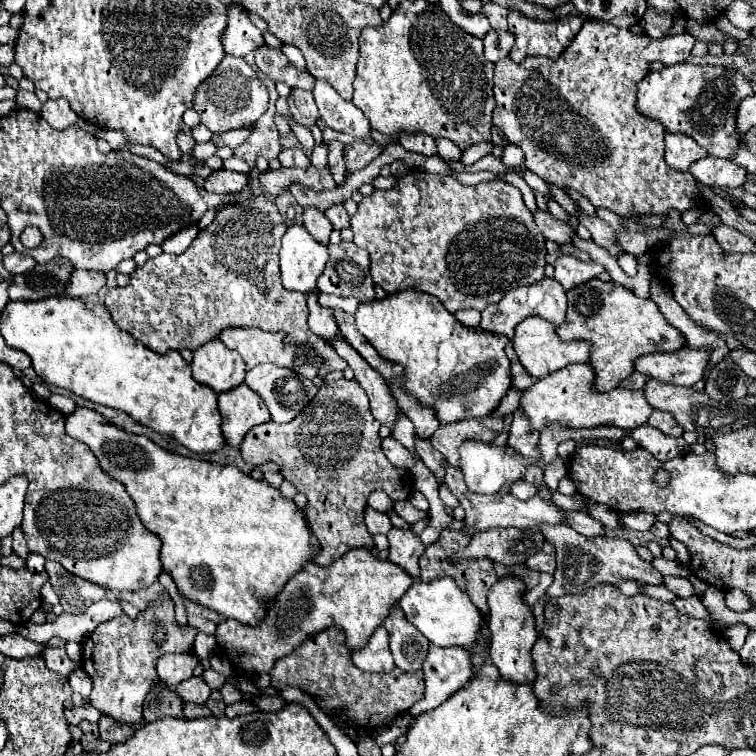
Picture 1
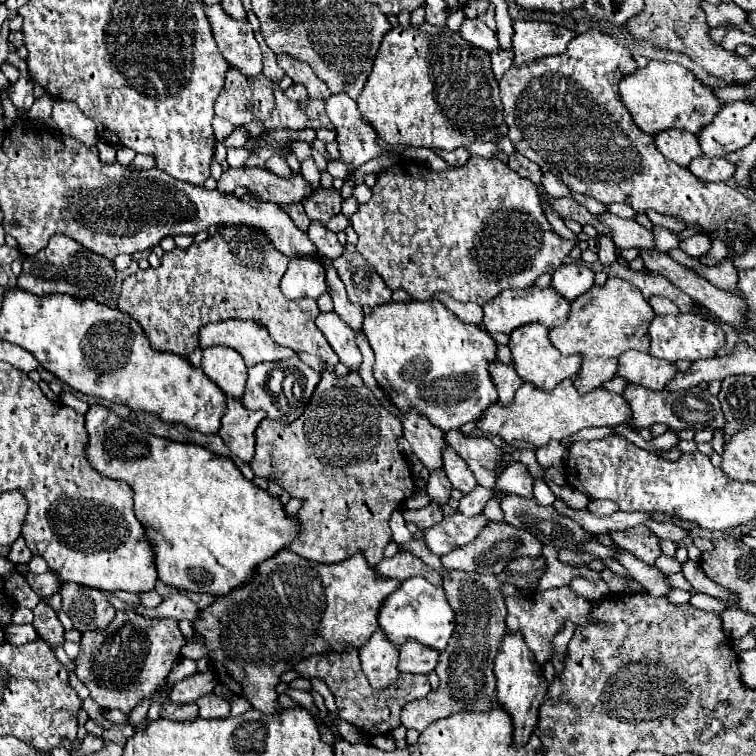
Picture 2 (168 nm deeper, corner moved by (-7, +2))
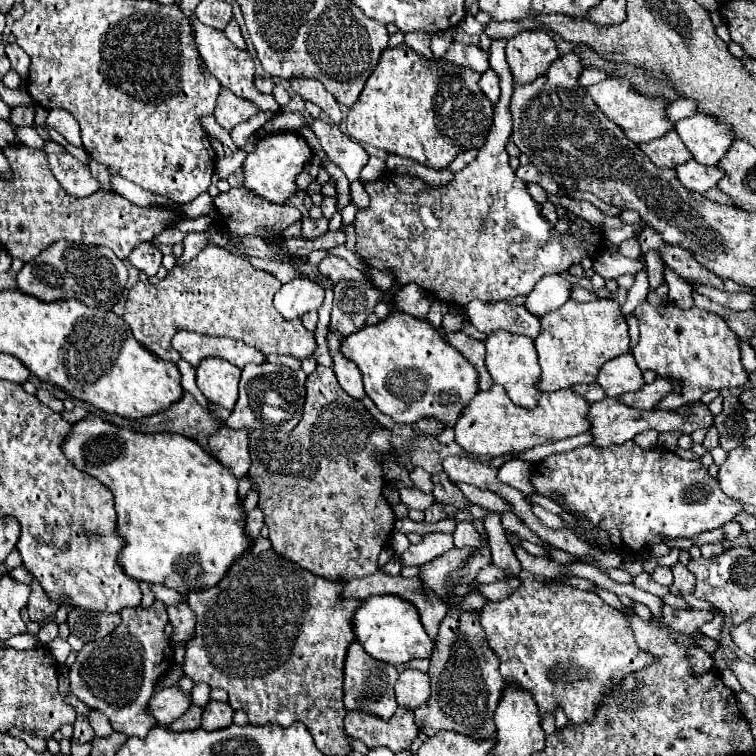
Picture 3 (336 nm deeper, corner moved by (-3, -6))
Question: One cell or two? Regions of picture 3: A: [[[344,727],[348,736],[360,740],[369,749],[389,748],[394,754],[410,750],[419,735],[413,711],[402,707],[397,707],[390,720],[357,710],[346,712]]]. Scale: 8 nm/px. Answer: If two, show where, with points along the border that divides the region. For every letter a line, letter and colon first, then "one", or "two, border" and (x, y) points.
A: one

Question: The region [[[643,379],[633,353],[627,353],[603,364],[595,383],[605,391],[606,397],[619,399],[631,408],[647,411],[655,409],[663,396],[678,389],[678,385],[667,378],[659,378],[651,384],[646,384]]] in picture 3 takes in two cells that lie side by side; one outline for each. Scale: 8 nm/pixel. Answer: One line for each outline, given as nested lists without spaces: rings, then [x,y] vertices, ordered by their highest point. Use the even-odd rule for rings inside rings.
[[[633,353],[612,358],[600,368],[595,383],[605,391],[606,397],[616,399],[627,392],[636,392],[646,383]]]
[[[659,378],[651,384],[643,385],[643,388],[640,388],[639,391],[627,392],[622,396],[617,396],[616,399],[619,399],[621,403],[631,408],[649,411],[655,409],[657,402],[659,402],[663,396],[677,389],[678,385],[673,383],[672,380]]]

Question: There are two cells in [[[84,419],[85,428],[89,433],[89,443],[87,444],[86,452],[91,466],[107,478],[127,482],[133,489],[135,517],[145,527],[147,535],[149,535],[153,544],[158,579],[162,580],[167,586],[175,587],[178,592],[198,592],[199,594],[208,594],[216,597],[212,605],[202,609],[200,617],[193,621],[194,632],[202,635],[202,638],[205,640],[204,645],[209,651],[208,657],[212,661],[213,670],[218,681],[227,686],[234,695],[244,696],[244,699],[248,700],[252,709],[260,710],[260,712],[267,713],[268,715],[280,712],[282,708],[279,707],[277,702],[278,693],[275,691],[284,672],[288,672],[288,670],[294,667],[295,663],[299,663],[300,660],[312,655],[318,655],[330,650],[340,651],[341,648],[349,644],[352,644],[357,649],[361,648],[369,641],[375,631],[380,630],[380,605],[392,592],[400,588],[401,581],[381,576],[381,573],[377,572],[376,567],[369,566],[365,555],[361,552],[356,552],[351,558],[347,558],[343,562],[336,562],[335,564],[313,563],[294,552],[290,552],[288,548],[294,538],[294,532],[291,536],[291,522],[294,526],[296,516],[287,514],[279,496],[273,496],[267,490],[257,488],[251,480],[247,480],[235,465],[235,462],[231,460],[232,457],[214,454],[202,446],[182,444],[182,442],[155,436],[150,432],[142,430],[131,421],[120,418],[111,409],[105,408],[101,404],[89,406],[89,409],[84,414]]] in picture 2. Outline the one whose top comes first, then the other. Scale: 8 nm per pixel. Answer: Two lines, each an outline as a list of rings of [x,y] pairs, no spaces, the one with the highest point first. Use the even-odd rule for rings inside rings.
[[[101,404],[89,406],[89,409],[84,414],[84,419],[85,428],[89,433],[89,443],[86,447],[89,463],[91,463],[91,466],[93,466],[95,470],[103,474],[103,476],[125,481],[133,489],[135,517],[139,519],[139,522],[141,522],[145,530],[147,530],[147,535],[149,535],[153,544],[158,579],[162,580],[167,586],[175,587],[178,592],[198,592],[199,594],[208,594],[213,597],[227,595],[227,593],[234,592],[236,588],[246,585],[246,583],[252,579],[253,574],[256,573],[256,569],[260,564],[263,564],[263,561],[271,559],[271,557],[276,556],[276,553],[279,553],[280,550],[286,550],[291,545],[294,538],[294,532],[291,536],[291,522],[294,526],[296,516],[287,514],[283,504],[281,504],[279,496],[273,496],[273,494],[269,494],[267,490],[257,488],[251,480],[247,480],[240,472],[240,469],[235,465],[235,462],[231,460],[232,457],[214,454],[202,446],[182,444],[182,442],[171,441],[166,438],[160,438],[160,436],[155,436],[150,432],[142,430],[131,421],[120,418],[115,415],[111,409],[105,408],[105,406]]]
[[[288,549],[280,550],[276,556],[260,564],[246,585],[227,595],[219,595],[212,605],[202,609],[200,617],[193,621],[194,632],[205,640],[218,681],[234,695],[244,696],[252,709],[270,715],[282,709],[275,692],[282,674],[312,655],[340,651],[349,644],[361,648],[375,631],[380,630],[380,605],[400,588],[400,584],[401,581],[381,576],[376,567],[369,566],[361,552],[343,562],[325,564],[310,562]]]

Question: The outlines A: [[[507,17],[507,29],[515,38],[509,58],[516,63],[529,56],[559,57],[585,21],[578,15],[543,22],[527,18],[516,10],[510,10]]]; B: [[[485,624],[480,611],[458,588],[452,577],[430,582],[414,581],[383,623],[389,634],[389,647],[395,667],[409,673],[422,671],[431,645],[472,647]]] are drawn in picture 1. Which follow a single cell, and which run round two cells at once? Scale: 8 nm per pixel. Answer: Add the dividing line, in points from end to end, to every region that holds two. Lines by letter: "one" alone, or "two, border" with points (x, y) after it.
A: one
B: two, border (397, 605), (401, 615), (429, 641), (430, 645)

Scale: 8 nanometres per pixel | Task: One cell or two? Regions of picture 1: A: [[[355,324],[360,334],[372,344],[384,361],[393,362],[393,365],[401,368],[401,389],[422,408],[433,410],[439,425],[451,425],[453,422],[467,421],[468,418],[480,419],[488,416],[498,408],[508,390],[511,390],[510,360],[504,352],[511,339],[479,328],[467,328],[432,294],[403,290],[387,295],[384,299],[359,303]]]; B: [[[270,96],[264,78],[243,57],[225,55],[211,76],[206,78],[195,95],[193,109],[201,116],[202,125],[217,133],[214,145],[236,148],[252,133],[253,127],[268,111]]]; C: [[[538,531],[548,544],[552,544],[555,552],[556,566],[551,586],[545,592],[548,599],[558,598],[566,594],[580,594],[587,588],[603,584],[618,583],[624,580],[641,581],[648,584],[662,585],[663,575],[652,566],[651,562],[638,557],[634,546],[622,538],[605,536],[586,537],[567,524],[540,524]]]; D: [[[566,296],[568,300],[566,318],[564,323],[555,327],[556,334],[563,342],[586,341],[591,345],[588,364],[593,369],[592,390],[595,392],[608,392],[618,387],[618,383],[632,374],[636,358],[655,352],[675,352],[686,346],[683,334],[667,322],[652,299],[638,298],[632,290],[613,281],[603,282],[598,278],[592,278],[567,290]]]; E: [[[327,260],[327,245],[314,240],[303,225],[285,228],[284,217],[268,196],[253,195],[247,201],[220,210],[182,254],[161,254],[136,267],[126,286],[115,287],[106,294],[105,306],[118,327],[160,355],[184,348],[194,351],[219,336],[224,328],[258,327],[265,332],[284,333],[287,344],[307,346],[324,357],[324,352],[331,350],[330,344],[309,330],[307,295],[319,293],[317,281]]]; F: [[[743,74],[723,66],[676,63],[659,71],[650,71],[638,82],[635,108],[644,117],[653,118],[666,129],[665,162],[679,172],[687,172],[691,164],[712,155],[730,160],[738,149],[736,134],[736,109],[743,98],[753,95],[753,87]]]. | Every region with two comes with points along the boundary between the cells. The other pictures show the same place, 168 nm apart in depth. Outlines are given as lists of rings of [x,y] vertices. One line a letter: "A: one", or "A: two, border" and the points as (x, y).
A: one
B: two, border (252, 128), (242, 127), (217, 133)
C: one
D: one
E: two, border (284, 227), (278, 251), (281, 285), (285, 289), (301, 292), (306, 295)
F: two, border (666, 133), (685, 133), (709, 154)

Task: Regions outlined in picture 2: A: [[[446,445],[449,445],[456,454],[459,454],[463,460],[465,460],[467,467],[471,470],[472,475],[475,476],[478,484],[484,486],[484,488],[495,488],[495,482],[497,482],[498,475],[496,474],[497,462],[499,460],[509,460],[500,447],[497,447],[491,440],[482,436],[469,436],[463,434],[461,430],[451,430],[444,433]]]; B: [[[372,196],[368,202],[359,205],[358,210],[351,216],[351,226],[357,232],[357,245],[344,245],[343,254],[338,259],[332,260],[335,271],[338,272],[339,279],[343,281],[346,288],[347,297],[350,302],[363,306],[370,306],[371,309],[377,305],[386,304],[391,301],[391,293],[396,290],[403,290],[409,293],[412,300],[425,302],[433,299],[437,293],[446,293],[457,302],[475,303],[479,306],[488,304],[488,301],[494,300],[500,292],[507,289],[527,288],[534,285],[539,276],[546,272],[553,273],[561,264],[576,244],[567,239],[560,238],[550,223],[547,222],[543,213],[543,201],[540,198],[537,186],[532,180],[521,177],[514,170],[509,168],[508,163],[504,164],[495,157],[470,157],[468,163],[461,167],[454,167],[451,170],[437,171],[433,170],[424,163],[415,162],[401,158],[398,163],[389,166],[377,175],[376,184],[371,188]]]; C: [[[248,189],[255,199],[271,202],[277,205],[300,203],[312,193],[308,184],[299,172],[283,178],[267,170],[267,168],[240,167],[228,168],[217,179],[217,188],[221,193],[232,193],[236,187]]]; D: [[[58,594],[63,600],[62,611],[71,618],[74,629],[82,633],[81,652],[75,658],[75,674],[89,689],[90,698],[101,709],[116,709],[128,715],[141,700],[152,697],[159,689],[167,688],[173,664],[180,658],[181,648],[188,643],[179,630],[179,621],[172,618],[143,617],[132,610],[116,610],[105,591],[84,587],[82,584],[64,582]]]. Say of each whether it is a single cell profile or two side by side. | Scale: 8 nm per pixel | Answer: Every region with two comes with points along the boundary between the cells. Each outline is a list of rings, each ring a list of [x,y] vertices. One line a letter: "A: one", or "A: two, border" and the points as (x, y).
A: one
B: two, border (356, 246), (356, 250), (360, 255), (392, 290)
C: one
D: two, border (117, 610), (114, 618), (104, 628), (88, 629), (82, 633)

